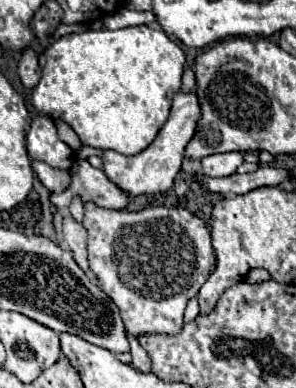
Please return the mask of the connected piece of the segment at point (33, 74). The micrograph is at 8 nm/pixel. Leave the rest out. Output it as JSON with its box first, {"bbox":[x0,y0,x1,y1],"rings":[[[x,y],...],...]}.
{"bbox":[18,49,40,89],"rings":[[[26,49],[18,61],[18,77],[22,81],[24,87],[32,89],[38,85],[40,79],[40,65],[38,65],[38,57],[32,49]]]}

